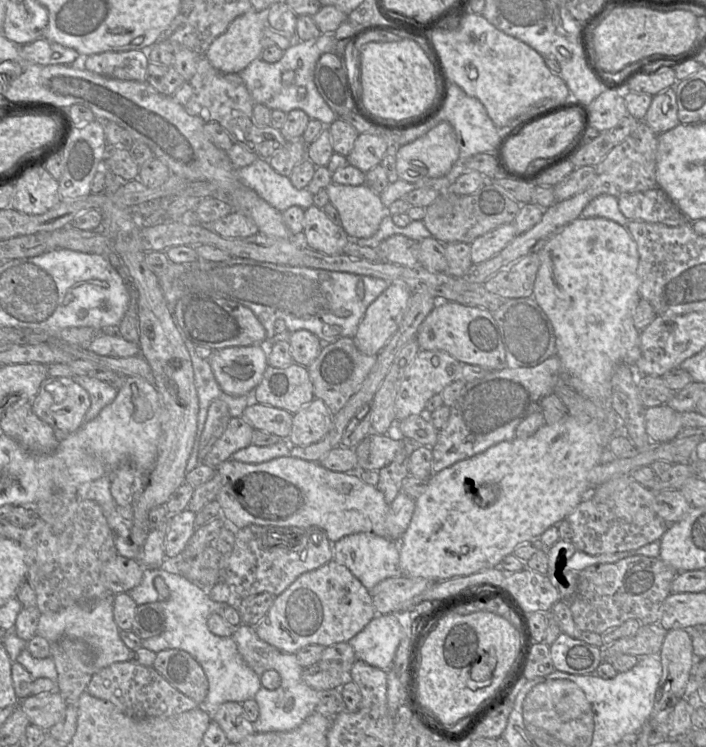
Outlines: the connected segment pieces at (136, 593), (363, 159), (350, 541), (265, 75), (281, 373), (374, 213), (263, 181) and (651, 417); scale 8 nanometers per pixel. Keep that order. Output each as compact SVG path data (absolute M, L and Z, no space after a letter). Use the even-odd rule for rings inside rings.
M145 568L141 583L127 592L137 605L156 602L162 608L165 627L161 634L142 640L142 647L155 653L165 649L180 649L188 652L201 665L208 679L209 687L202 704L211 716L224 702L243 703L254 699L262 687L260 676L243 660L232 637L220 637L213 634L207 626L208 617L218 612L227 603L213 601L208 589L184 577L179 572L167 572L159 568ZM154 579L164 579L168 589L167 600L160 600L154 586Z
M361 133L354 143L353 150L346 156L347 162L366 173L381 163L390 144L389 138Z
M357 533L343 537L333 544L333 560L346 566L350 572L370 591L379 582L401 576L399 565L399 543L372 533Z
M321 33L315 39L294 40L284 51L279 61L268 63L262 58L255 59L239 75L243 79L254 104L263 104L271 110L277 109L286 113L294 109L301 109L310 119L316 119L324 125L330 125L337 118L337 115L320 95L314 82L314 71L321 55L331 51L334 51L334 34Z
M292 363L277 368L268 365L252 393L252 401L297 413L314 399L313 384L307 367Z
M331 183L326 188L329 201L335 206L340 215L340 225L350 239L369 238L374 235L388 209L383 205L380 194L375 193L367 185L343 185Z
M257 159L237 170L237 176L247 187L280 212L291 206L307 209L313 205L313 194L307 189L297 189L287 176L278 173L268 160Z
M668 405L647 408L645 426L648 436L655 443L669 442L684 429L680 413Z

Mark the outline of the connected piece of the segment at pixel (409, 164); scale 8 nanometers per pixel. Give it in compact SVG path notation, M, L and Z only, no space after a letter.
M442 121L416 140L398 147L396 156L398 176L413 183L444 176L457 161L459 152L460 147L454 128L449 122Z

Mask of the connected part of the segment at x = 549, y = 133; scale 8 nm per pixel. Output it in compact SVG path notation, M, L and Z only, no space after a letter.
M575 109L561 111L527 126L511 138L501 151L501 162L506 171L522 177L528 167L541 160L548 160L561 153L581 127L580 113Z

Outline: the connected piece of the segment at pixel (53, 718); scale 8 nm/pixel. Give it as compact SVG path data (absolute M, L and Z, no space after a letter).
M57 690L42 695L30 695L18 704L30 725L39 726L45 731L62 718L67 707L67 702Z

